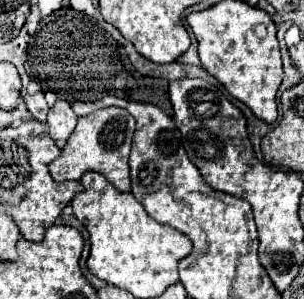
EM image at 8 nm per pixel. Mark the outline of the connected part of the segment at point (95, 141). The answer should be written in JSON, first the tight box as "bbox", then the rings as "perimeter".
{"bbox":[49,107,135,191],"perimeter":[[[105,107],[93,111],[91,115],[79,117],[79,123],[73,135],[67,139],[67,145],[63,147],[59,159],[49,165],[51,177],[55,181],[67,181],[67,179],[81,179],[85,171],[97,171],[119,191],[129,191],[131,181],[127,157],[131,151],[133,133],[135,133],[135,119],[127,109],[121,107]]]}

